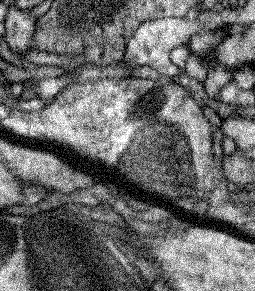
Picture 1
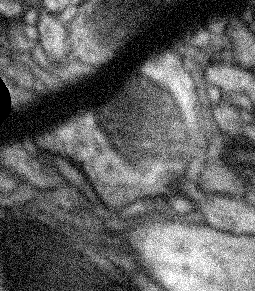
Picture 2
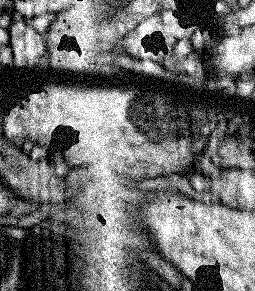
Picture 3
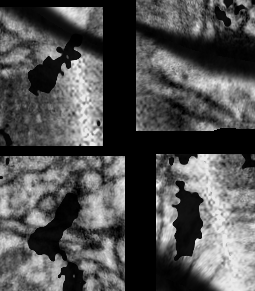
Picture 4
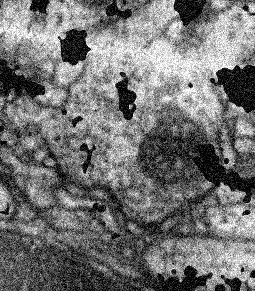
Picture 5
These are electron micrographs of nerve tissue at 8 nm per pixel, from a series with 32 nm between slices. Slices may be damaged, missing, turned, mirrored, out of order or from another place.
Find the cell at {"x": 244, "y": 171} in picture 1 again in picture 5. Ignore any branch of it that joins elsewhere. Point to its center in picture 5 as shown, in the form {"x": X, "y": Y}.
{"x": 242, "y": 147}

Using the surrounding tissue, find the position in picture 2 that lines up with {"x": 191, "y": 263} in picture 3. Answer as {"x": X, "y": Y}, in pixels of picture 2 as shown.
{"x": 173, "y": 278}

